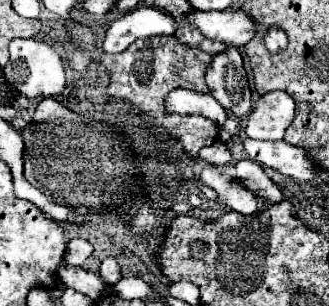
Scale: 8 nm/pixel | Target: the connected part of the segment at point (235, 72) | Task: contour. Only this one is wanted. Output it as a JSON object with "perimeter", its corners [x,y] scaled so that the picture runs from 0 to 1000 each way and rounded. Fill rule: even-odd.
{"perimeter":[[[717,157],[657,176],[626,235],[626,275],[663,340],[711,386],[754,379],[766,353],[766,307],[736,216],[736,183]]]}

